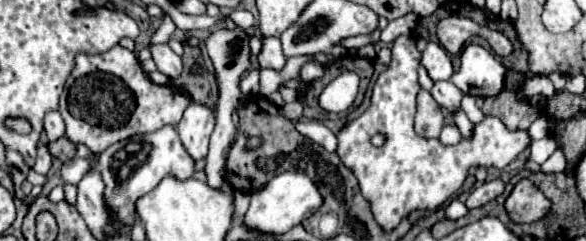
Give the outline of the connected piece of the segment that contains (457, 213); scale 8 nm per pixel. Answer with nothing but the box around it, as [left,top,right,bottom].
[445,200,469,220]

